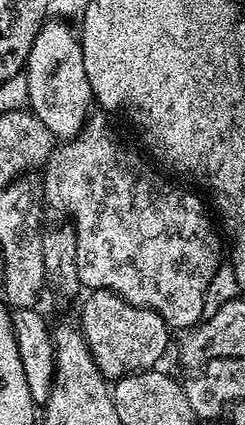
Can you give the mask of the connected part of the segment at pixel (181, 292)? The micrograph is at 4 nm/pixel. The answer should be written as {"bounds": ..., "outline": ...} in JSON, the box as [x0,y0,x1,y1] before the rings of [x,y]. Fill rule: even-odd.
{"bounds":[42,115,220,330],"outline":[[[104,115],[99,116],[89,116],[76,137],[65,140],[53,148],[52,153],[48,157],[48,162],[46,162],[42,170],[42,176],[44,176],[44,187],[42,183],[43,200],[45,202],[48,200],[58,212],[69,213],[70,215],[68,217],[70,218],[71,225],[76,229],[78,279],[85,290],[95,291],[97,289],[105,289],[114,295],[118,295],[126,303],[130,303],[134,307],[142,307],[143,309],[154,311],[167,323],[169,330],[191,330],[204,321],[206,317],[204,304],[208,301],[208,288],[211,287],[212,280],[215,279],[216,272],[220,269],[220,241],[216,238],[216,233],[212,230],[212,225],[208,222],[207,215],[204,214],[203,203],[194,194],[187,193],[186,190],[179,189],[176,185],[171,185],[163,177],[163,175],[165,176],[163,172],[160,172],[161,174],[155,173],[151,169],[153,166],[143,156],[140,158],[138,154],[131,153],[126,146],[119,145],[112,138],[112,129],[108,126],[109,118]]]}

